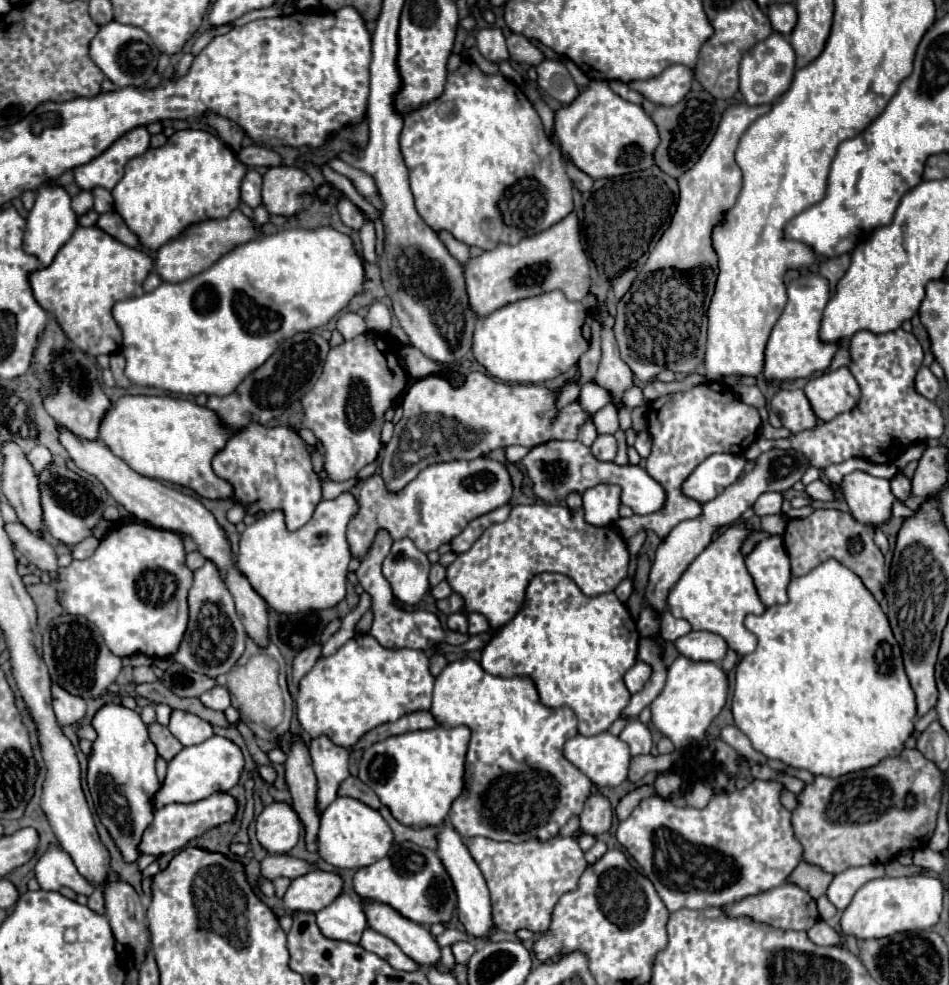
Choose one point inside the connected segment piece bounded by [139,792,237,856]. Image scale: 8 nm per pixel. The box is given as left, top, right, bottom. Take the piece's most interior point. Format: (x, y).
(173, 826)

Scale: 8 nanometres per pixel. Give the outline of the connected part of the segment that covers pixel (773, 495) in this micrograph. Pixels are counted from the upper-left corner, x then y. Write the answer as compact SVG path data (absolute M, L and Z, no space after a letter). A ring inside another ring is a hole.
M765 492L759 496L759 500L753 504L757 516L767 516L767 514L777 514L781 512L783 504L783 494L781 492Z

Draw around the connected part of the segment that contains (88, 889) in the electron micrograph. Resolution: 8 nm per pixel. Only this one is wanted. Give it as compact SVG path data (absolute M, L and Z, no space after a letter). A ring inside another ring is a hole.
M49 848L37 860L35 876L41 890L59 890L65 886L75 890L77 894L85 894L85 896L93 894L93 886L77 872L71 856L61 848Z

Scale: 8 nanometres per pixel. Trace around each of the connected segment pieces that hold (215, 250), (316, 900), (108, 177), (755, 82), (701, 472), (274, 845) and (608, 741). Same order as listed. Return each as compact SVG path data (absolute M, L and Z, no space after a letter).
M237 208L227 218L221 220L205 220L199 224L189 226L177 240L161 246L157 250L157 262L155 270L165 282L183 282L207 268L211 268L215 262L219 262L225 254L235 250L241 244L247 244L257 238L257 232L253 228L253 222L243 216L243 212Z
M311 870L291 882L287 896L283 898L283 906L291 912L319 912L333 904L333 900L341 894L343 884L343 878L335 872Z
M145 126L129 130L119 140L115 140L103 154L83 166L77 166L75 182L81 186L81 190L93 190L95 186L113 190L115 184L123 178L123 166L149 148L149 138L151 136Z
M773 32L767 40L755 44L755 48L751 48L741 60L739 90L743 94L745 104L749 104L749 106L773 104L773 100L779 98L781 94L785 94L787 88L791 86L793 72L795 72L795 52L783 34Z
M715 454L703 460L683 482L683 494L687 498L705 504L731 486L745 470L747 460L733 454Z
M271 802L257 818L257 840L269 854L287 854L301 836L297 812L287 802Z
M601 732L597 736L577 734L565 742L563 752L565 752L565 758L573 766L577 766L581 772L585 772L597 788L619 786L627 778L627 768L629 768L629 758L631 758L629 746L619 736L613 736L611 732Z

